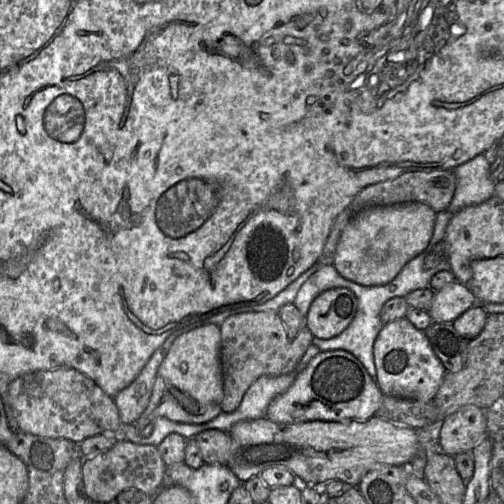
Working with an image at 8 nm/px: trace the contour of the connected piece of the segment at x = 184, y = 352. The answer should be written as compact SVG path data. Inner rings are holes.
M202 325L181 334L173 342L158 369L148 406L132 424L139 436L148 437L157 417L188 424L206 423L222 412L223 395L220 327Z

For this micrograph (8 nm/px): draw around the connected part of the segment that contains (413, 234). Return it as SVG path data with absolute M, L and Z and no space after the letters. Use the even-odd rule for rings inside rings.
M421 202L372 206L361 210L343 228L333 266L342 277L363 286L391 282L410 260L427 248L436 214L434 209Z

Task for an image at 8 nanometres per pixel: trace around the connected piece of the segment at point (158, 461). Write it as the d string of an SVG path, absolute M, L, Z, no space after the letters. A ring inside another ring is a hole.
M119 440L109 450L84 458L82 480L85 493L89 500L95 502L110 502L126 489L152 493L162 486L166 467L156 446Z

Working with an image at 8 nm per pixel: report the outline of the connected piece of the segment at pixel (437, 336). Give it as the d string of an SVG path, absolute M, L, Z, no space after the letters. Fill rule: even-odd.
M432 322L424 331L426 337L447 372L462 369L467 359L469 341L453 327L453 322Z

